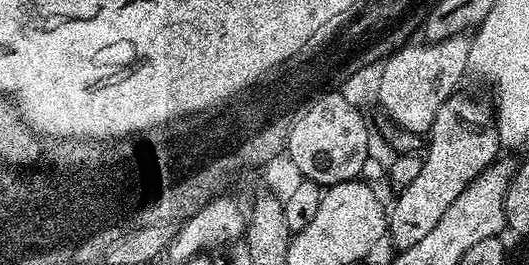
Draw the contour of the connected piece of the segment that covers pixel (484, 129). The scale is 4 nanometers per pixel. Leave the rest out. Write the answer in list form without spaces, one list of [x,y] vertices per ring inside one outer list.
[[[454,94],[438,110],[438,118],[431,132],[426,136],[426,151],[423,153],[424,165],[422,174],[410,182],[410,186],[399,189],[396,205],[391,205],[388,216],[387,235],[392,236],[397,249],[414,246],[434,226],[438,226],[438,218],[446,214],[450,202],[482,174],[482,170],[495,164],[502,152],[500,135],[496,129],[494,112],[491,107],[479,104],[468,96]]]

